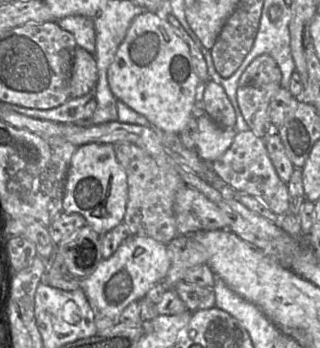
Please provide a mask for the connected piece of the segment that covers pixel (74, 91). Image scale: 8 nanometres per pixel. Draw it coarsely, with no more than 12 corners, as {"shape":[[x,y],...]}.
{"shape":[[76,47],[69,80],[71,99],[93,90],[94,54]]}

